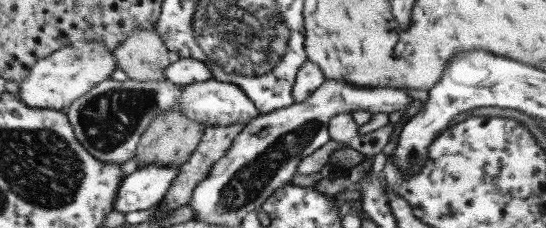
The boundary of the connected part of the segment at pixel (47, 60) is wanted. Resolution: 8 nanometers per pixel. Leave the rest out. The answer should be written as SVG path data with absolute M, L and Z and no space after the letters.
M85 40L63 46L33 63L29 73L18 83L18 96L27 106L59 111L63 107L68 107L97 83L110 78L114 69L111 52L103 48L103 44L99 42Z

